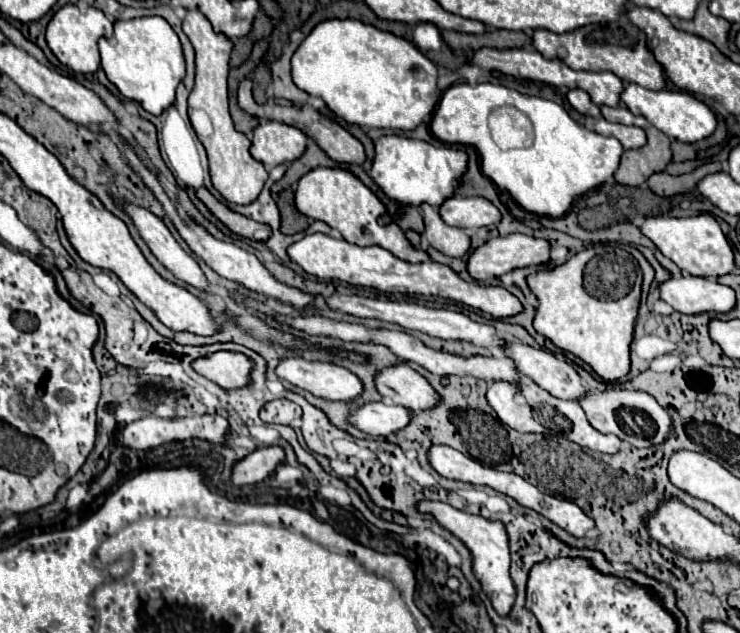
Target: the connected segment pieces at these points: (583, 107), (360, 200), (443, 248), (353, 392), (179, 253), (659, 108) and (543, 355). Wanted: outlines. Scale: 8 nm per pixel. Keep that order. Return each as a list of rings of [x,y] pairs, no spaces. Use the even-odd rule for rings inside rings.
[[[575,88],[575,90],[569,90],[569,92],[567,92],[567,100],[569,100],[569,104],[571,104],[577,112],[587,114],[587,116],[593,116],[593,118],[599,116],[599,106],[591,102],[591,98],[589,98],[587,92],[577,90],[577,88]]]
[[[315,168],[315,170],[307,172],[299,180],[299,186],[295,192],[295,206],[301,214],[305,214],[313,220],[321,220],[321,222],[329,224],[331,228],[339,230],[341,236],[349,244],[381,246],[381,248],[389,250],[393,256],[397,256],[405,262],[411,262],[411,264],[425,262],[429,258],[425,254],[425,250],[415,250],[407,242],[403,230],[387,214],[385,204],[365,184],[361,184],[361,180],[355,178],[351,172],[345,172],[339,168]]]
[[[421,204],[419,210],[423,212],[423,222],[425,222],[425,232],[423,238],[437,248],[439,252],[447,254],[447,256],[463,256],[469,248],[469,236],[465,230],[461,228],[453,228],[447,226],[439,214],[437,208],[429,206],[429,204]]]
[[[287,358],[277,366],[277,376],[331,402],[351,402],[363,394],[363,382],[347,368],[333,362]]]
[[[125,204],[123,208],[133,218],[141,238],[147,242],[153,256],[177,280],[181,280],[181,282],[197,288],[197,290],[211,292],[211,286],[209,286],[203,270],[199,268],[199,264],[175,242],[175,238],[167,230],[167,226],[157,216],[153,216],[149,210],[143,210],[143,208],[137,208],[131,204]]]
[[[625,84],[625,90],[621,92],[621,102],[633,112],[633,114],[641,114],[645,116],[655,128],[663,130],[667,136],[677,138],[681,142],[697,142],[707,138],[715,126],[717,126],[717,118],[715,114],[709,110],[709,106],[705,106],[703,102],[699,102],[693,94],[689,92],[679,92],[679,90],[647,90],[639,84]]]
[[[509,342],[505,354],[515,360],[519,372],[529,376],[537,386],[563,400],[581,400],[587,396],[587,386],[575,368],[551,352],[531,348],[521,342]]]

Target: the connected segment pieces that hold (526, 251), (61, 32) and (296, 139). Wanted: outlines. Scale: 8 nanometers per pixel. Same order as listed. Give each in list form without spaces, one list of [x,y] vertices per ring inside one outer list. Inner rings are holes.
[[[509,234],[509,236],[491,238],[485,244],[477,246],[467,260],[467,272],[473,280],[487,280],[487,278],[495,278],[505,272],[511,272],[515,268],[547,264],[547,262],[549,262],[549,242],[547,240],[533,238],[527,234]]]
[[[67,4],[63,8],[59,8],[51,22],[47,24],[47,44],[51,48],[51,52],[57,56],[57,60],[65,66],[69,66],[73,72],[79,74],[91,74],[99,68],[99,48],[97,48],[97,40],[101,36],[109,36],[113,32],[113,24],[105,18],[105,14],[101,10],[95,10],[93,6],[89,6],[85,12],[79,10],[79,6],[75,4]]]
[[[267,120],[253,130],[251,156],[263,162],[267,168],[279,164],[291,164],[305,152],[307,136],[283,122]]]

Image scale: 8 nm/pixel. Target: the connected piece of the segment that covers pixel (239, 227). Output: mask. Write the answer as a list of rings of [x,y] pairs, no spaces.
[[[197,188],[195,190],[195,196],[207,206],[207,210],[219,218],[231,232],[239,234],[239,236],[245,236],[249,240],[261,240],[265,242],[269,236],[271,236],[271,228],[269,226],[263,226],[251,218],[245,218],[241,214],[235,214],[231,212],[225,204],[221,204],[217,198],[213,198],[213,194],[207,190],[207,188]]]

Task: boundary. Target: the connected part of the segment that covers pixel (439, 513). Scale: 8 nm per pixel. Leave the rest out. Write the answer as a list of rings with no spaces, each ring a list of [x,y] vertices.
[[[425,500],[425,502],[419,502],[419,510],[425,514],[431,514],[443,528],[451,530],[457,538],[461,538],[465,542],[465,546],[473,554],[473,570],[475,570],[475,576],[483,584],[483,592],[489,596],[489,600],[493,602],[493,608],[499,614],[507,614],[507,610],[513,606],[513,600],[515,600],[515,588],[509,578],[511,556],[509,556],[507,532],[503,530],[503,524],[485,520],[481,516],[475,516],[475,514],[469,514],[463,510],[457,510],[449,504],[443,504],[443,502],[427,502]]]

